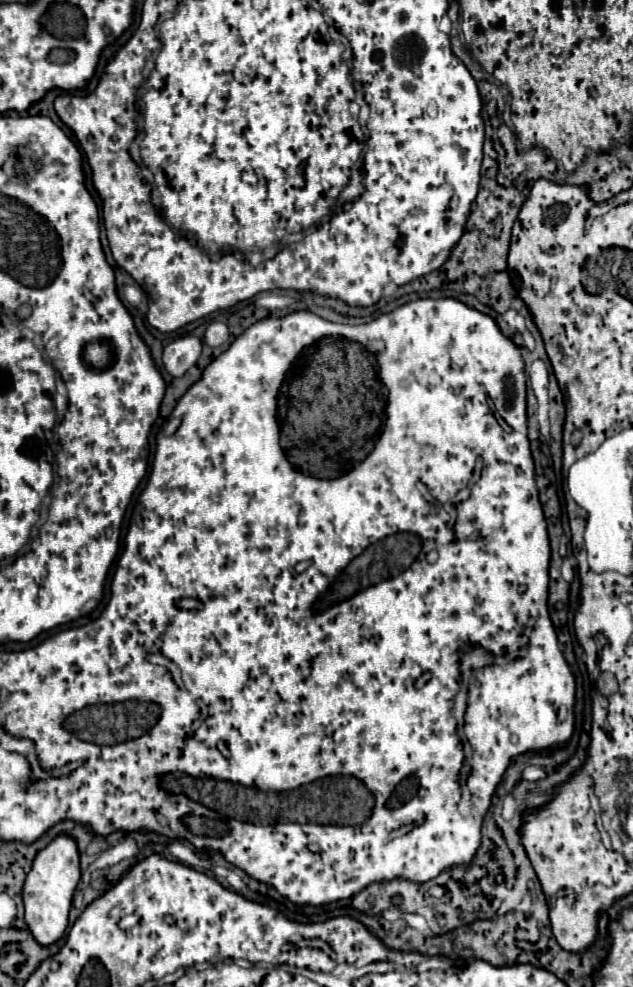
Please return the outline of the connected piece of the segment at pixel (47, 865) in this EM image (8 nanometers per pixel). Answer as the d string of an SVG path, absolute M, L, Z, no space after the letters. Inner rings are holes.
M58 834L46 848L42 848L34 862L32 870L26 876L24 882L24 908L26 908L26 926L34 934L34 938L48 946L62 938L66 926L68 926L68 912L72 906L72 894L76 890L76 884L80 882L80 854L78 844L68 834Z

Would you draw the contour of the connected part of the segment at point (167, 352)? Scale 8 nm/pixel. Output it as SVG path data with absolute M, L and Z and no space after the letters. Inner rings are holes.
M196 336L178 338L164 348L164 356L162 356L164 368L172 376L182 376L188 368L196 364L196 356L200 356L200 350L202 350L200 338Z

